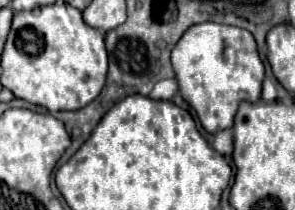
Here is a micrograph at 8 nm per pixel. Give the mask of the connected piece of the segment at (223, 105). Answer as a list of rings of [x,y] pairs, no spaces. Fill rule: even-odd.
[[[219,23],[193,25],[183,33],[171,53],[171,63],[179,81],[179,93],[197,111],[203,129],[209,133],[233,127],[233,117],[237,113],[239,103],[255,103],[261,99],[261,83],[265,77],[265,65],[259,59],[257,43],[251,33],[247,29],[237,29],[237,35],[247,35],[247,47],[245,51],[237,53],[237,59],[233,63],[229,63],[225,59],[225,41],[221,31],[223,27]]]

